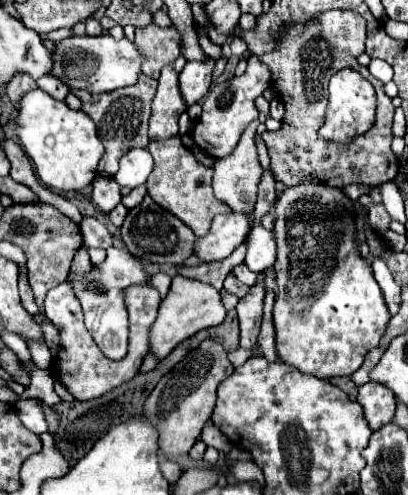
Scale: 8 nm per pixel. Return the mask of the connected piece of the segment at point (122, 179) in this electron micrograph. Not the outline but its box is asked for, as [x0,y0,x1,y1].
[114,149,154,187]

